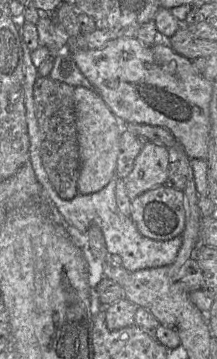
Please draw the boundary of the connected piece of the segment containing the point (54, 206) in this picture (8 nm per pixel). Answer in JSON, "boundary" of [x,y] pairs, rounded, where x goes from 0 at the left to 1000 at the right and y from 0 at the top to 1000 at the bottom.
{"boundary":[[[97,106],[97,114],[111,175],[111,284],[138,393],[134,451],[143,454],[171,504],[207,532],[212,565],[235,596],[249,602],[244,613],[253,618],[286,618],[309,638],[341,638],[364,649],[392,649],[424,627],[456,630],[479,657],[493,702],[502,708],[544,708],[558,716],[558,741],[590,758],[622,758],[673,747],[747,744],[797,733],[834,688],[839,660],[816,657],[774,671],[728,671],[659,657],[631,638],[604,604],[562,596],[539,577],[530,540],[539,499],[521,499],[475,526],[442,538],[406,543],[359,540],[323,557],[286,554],[253,532],[189,446],[189,382],[161,320],[161,290],[152,276],[152,240],[175,217],[175,201],[143,167],[138,136],[106,114],[106,106]]]}

